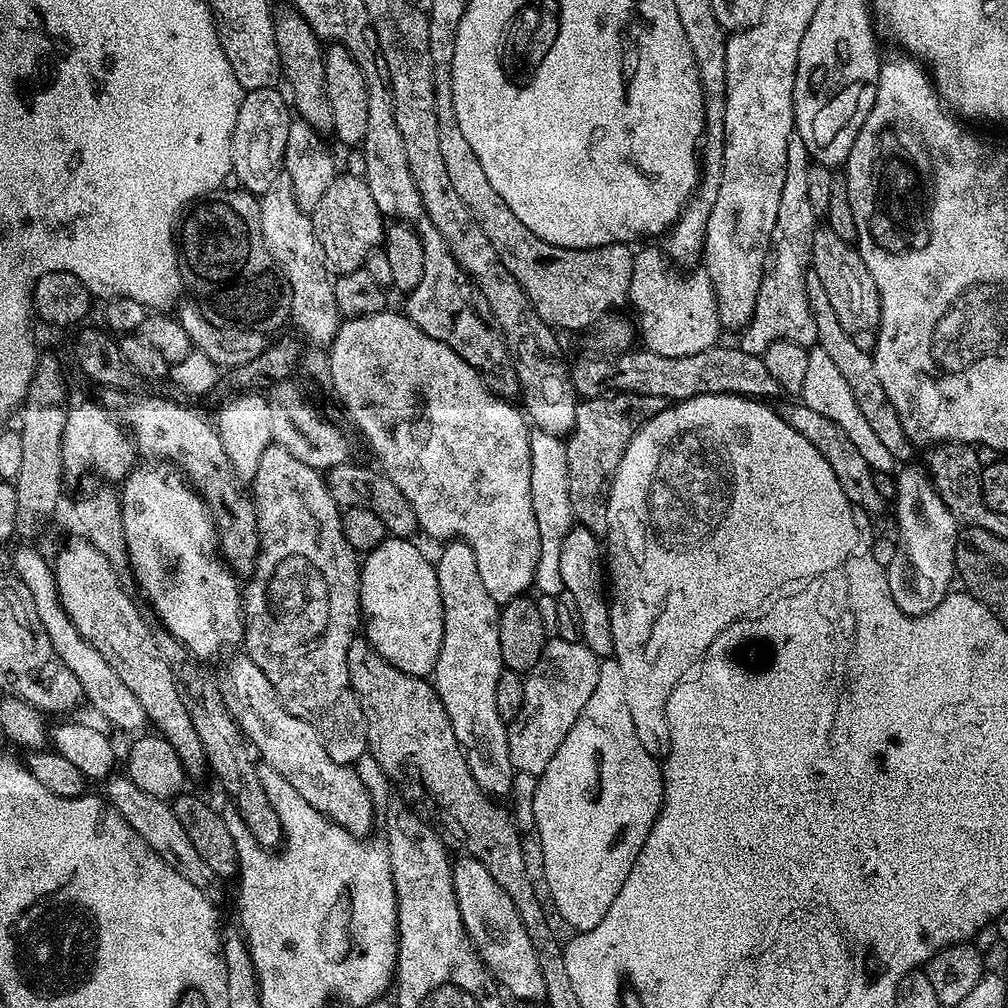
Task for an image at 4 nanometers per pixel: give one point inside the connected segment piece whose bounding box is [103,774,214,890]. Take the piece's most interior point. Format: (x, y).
(152, 820)

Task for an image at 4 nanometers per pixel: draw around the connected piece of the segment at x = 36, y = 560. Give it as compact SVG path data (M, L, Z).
M15 549L15 575L20 577L26 590L30 590L30 598L34 598L34 606L38 606L38 618L42 618L42 626L46 626L46 634L50 634L50 642L54 646L58 658L62 658L62 662L66 662L70 674L74 674L74 678L78 678L84 691L84 700L87 703L92 703L93 710L106 723L113 724L114 727L121 728L124 732L139 733L143 729L140 727L145 727L146 724L142 702L138 702L138 698L134 698L134 694L130 694L126 682L122 682L122 678L118 678L118 674L114 674L114 670L102 658L102 654L98 654L98 650L94 650L94 646L90 646L90 642L86 642L86 638L82 638L82 634L78 634L78 630L74 630L74 622L70 622L66 610L62 610L60 605L52 569L53 565L49 561L47 564L34 549Z

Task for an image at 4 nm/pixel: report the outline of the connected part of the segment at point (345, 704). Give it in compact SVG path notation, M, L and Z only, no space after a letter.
M271 443L267 450L261 455L256 477L250 483L250 499L256 506L256 521L258 522L258 534L260 535L260 552L256 555L256 569L251 578L243 585L243 618L244 639L242 641L243 651L252 659L254 666L262 670L266 676L266 682L276 691L276 696L282 702L282 706L290 714L294 714L310 726L320 736L321 742L326 746L326 754L334 758L339 764L355 765L361 756L368 752L368 732L364 729L364 715L356 701L356 695L352 692L350 678L346 670L346 650L350 648L350 642L357 639L358 629L362 624L362 613L360 610L360 570L358 554L348 545L348 539L344 536L344 521L341 509L334 502L334 498L328 492L325 477L319 471L306 462L298 462L294 454L290 454L278 444Z

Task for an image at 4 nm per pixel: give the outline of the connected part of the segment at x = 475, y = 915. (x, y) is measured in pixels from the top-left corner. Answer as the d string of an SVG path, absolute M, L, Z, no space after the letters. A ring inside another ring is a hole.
M460 854L451 861L452 886L456 895L458 914L464 923L472 947L480 955L491 979L496 980L516 1000L544 1000L542 970L538 970L538 958L534 958L534 946L530 946L530 934L510 902L510 894L490 878L490 872L478 858Z

